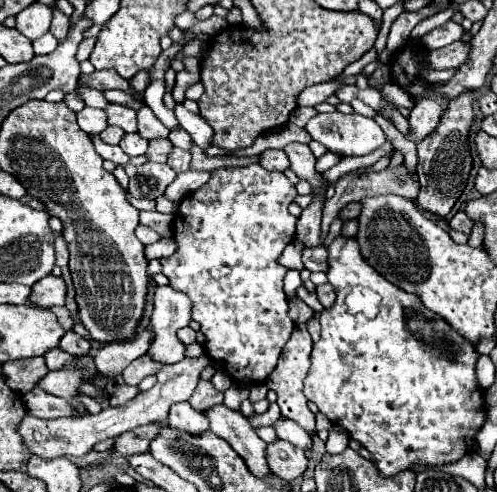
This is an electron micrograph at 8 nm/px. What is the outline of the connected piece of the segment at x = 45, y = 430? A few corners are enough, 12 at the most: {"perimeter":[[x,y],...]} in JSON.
{"perimeter":[[207,356],[183,358],[153,388],[83,418],[25,414],[19,432],[41,458],[83,456],[93,444],[191,398]]}

